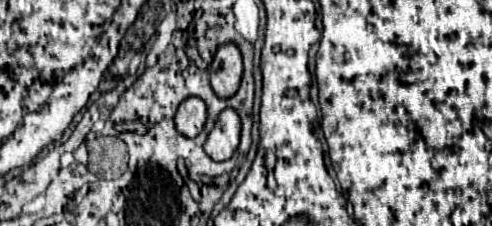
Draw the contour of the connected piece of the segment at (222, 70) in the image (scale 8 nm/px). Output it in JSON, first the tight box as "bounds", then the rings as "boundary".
{"bounds":[210,42,242,98],"boundary":[[[228,42],[226,46],[220,46],[214,54],[214,60],[210,64],[210,82],[212,90],[220,98],[230,98],[242,78],[242,54],[234,42]]]}

